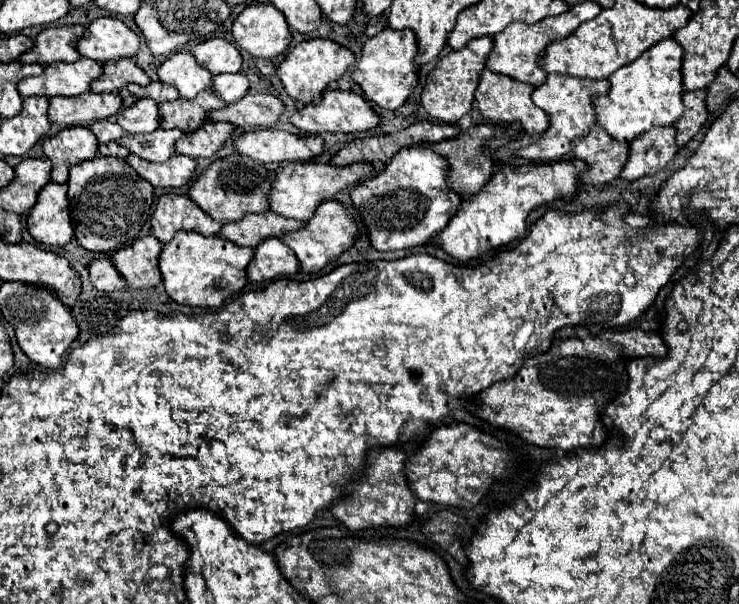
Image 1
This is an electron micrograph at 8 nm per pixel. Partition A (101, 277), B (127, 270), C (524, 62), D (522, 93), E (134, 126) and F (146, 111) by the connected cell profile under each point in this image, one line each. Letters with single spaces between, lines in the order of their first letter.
A
B
C
D
E F

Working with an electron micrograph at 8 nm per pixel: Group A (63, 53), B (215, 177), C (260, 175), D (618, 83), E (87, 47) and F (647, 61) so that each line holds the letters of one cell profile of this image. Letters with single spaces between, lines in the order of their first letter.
A
B C
D F
E

